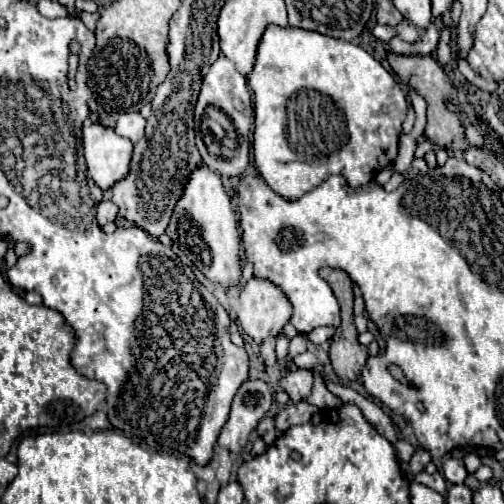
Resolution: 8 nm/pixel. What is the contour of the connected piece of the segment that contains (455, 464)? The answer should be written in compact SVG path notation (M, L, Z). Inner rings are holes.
M454 457L446 459L446 463L442 467L442 473L450 483L464 483L464 479L468 477L468 471L466 471L464 463L460 459L454 459Z

